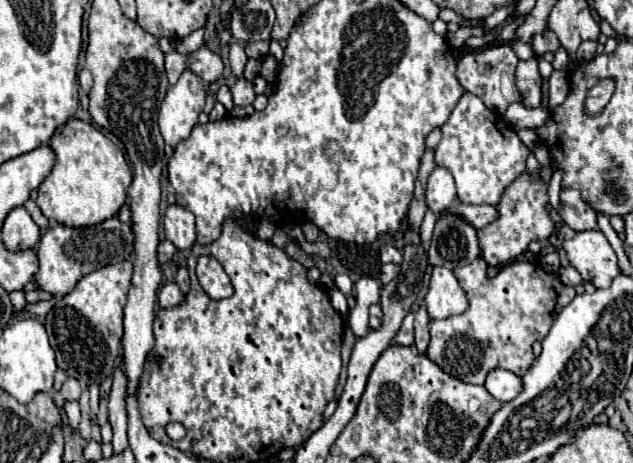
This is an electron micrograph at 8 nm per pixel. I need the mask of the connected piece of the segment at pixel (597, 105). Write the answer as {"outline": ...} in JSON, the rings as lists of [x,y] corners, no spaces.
{"outline":[[[603,79],[595,87],[591,87],[587,91],[587,97],[585,97],[585,113],[589,117],[599,115],[605,109],[605,105],[609,103],[613,89],[615,89],[615,83],[611,79]]]}

